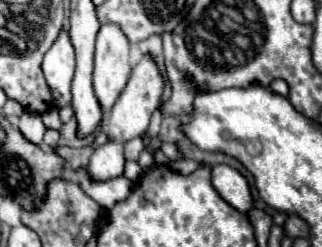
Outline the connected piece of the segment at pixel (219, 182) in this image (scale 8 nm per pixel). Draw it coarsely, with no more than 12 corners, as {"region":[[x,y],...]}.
{"region":[[227,164],[211,166],[217,194],[247,212],[253,206],[247,180]]}

